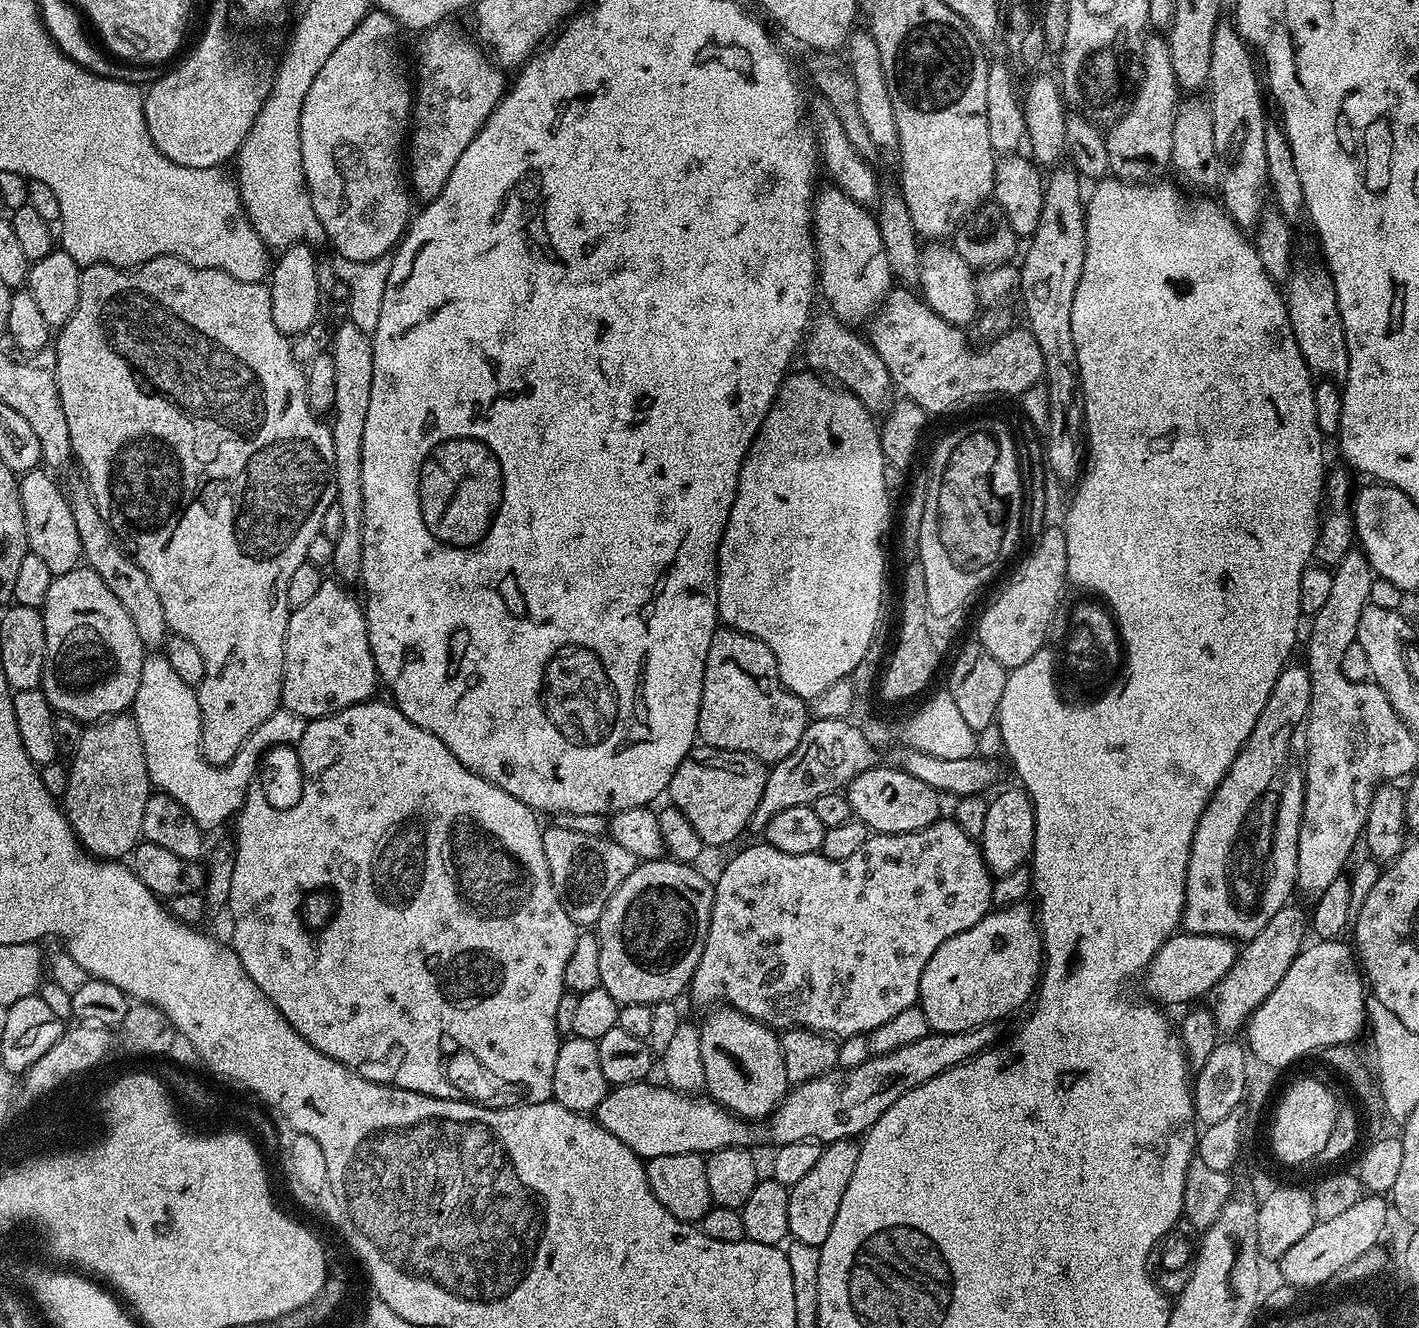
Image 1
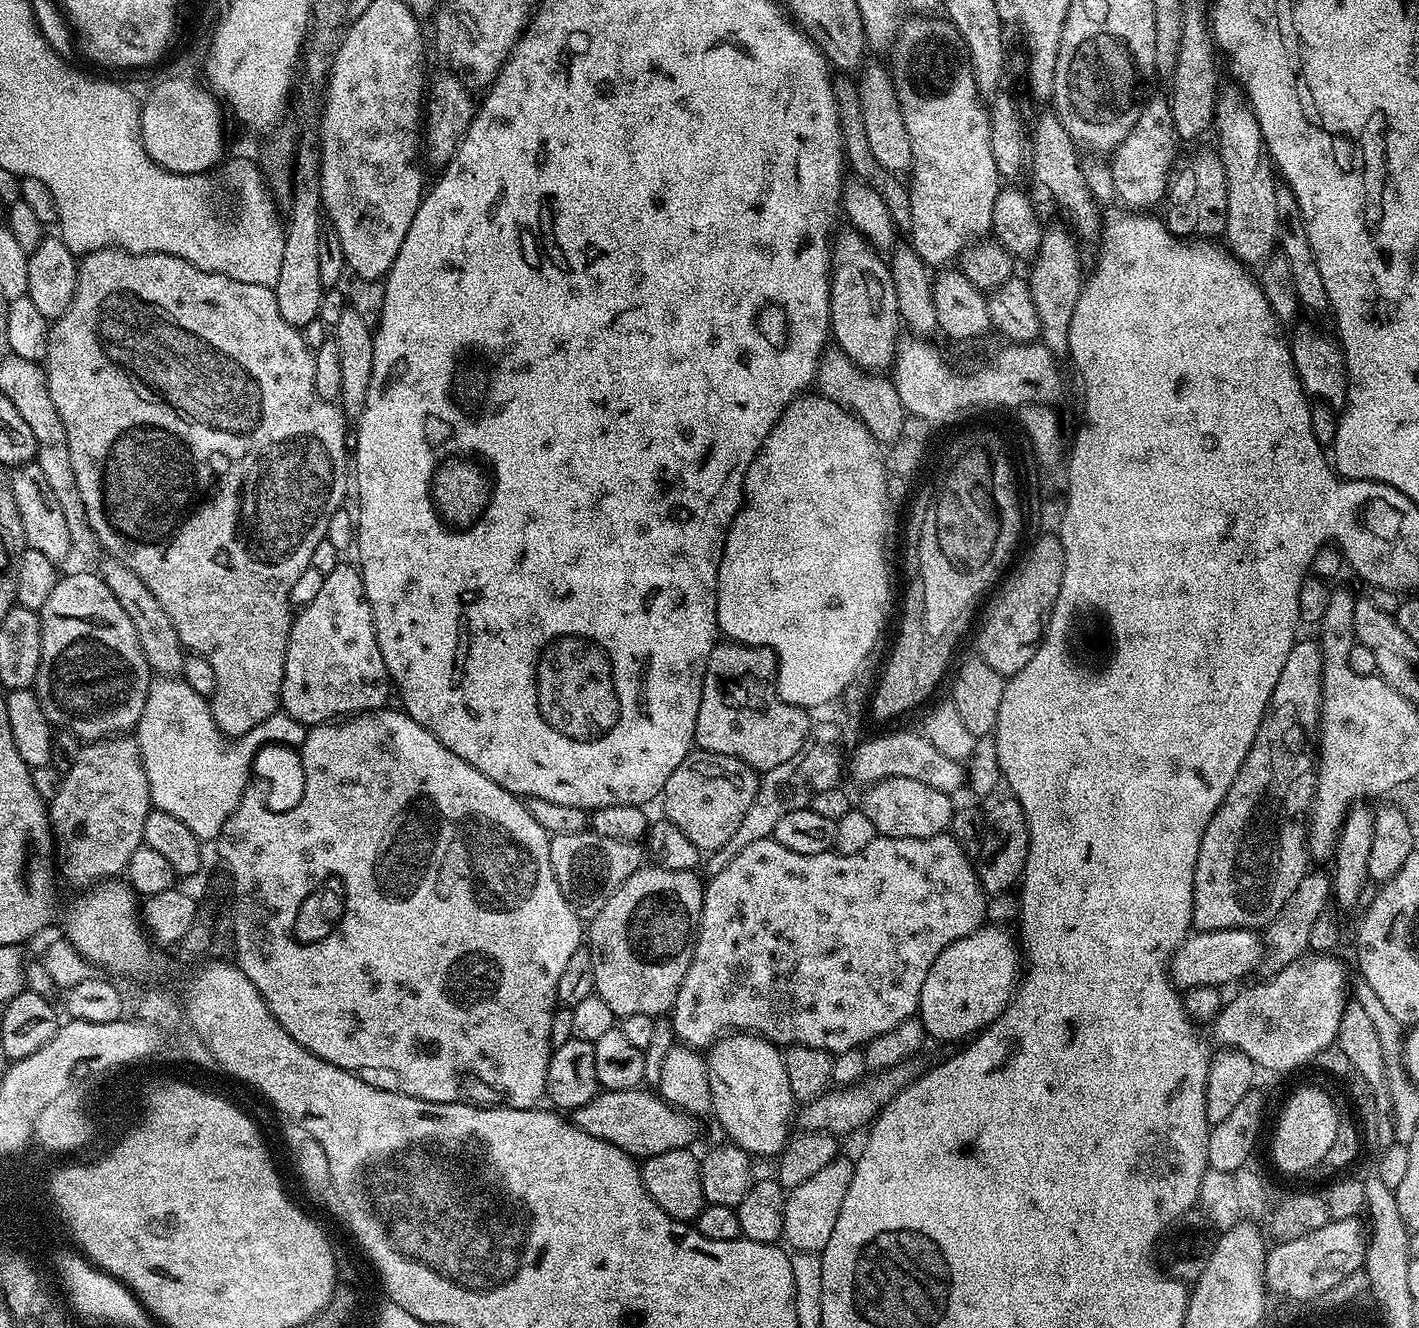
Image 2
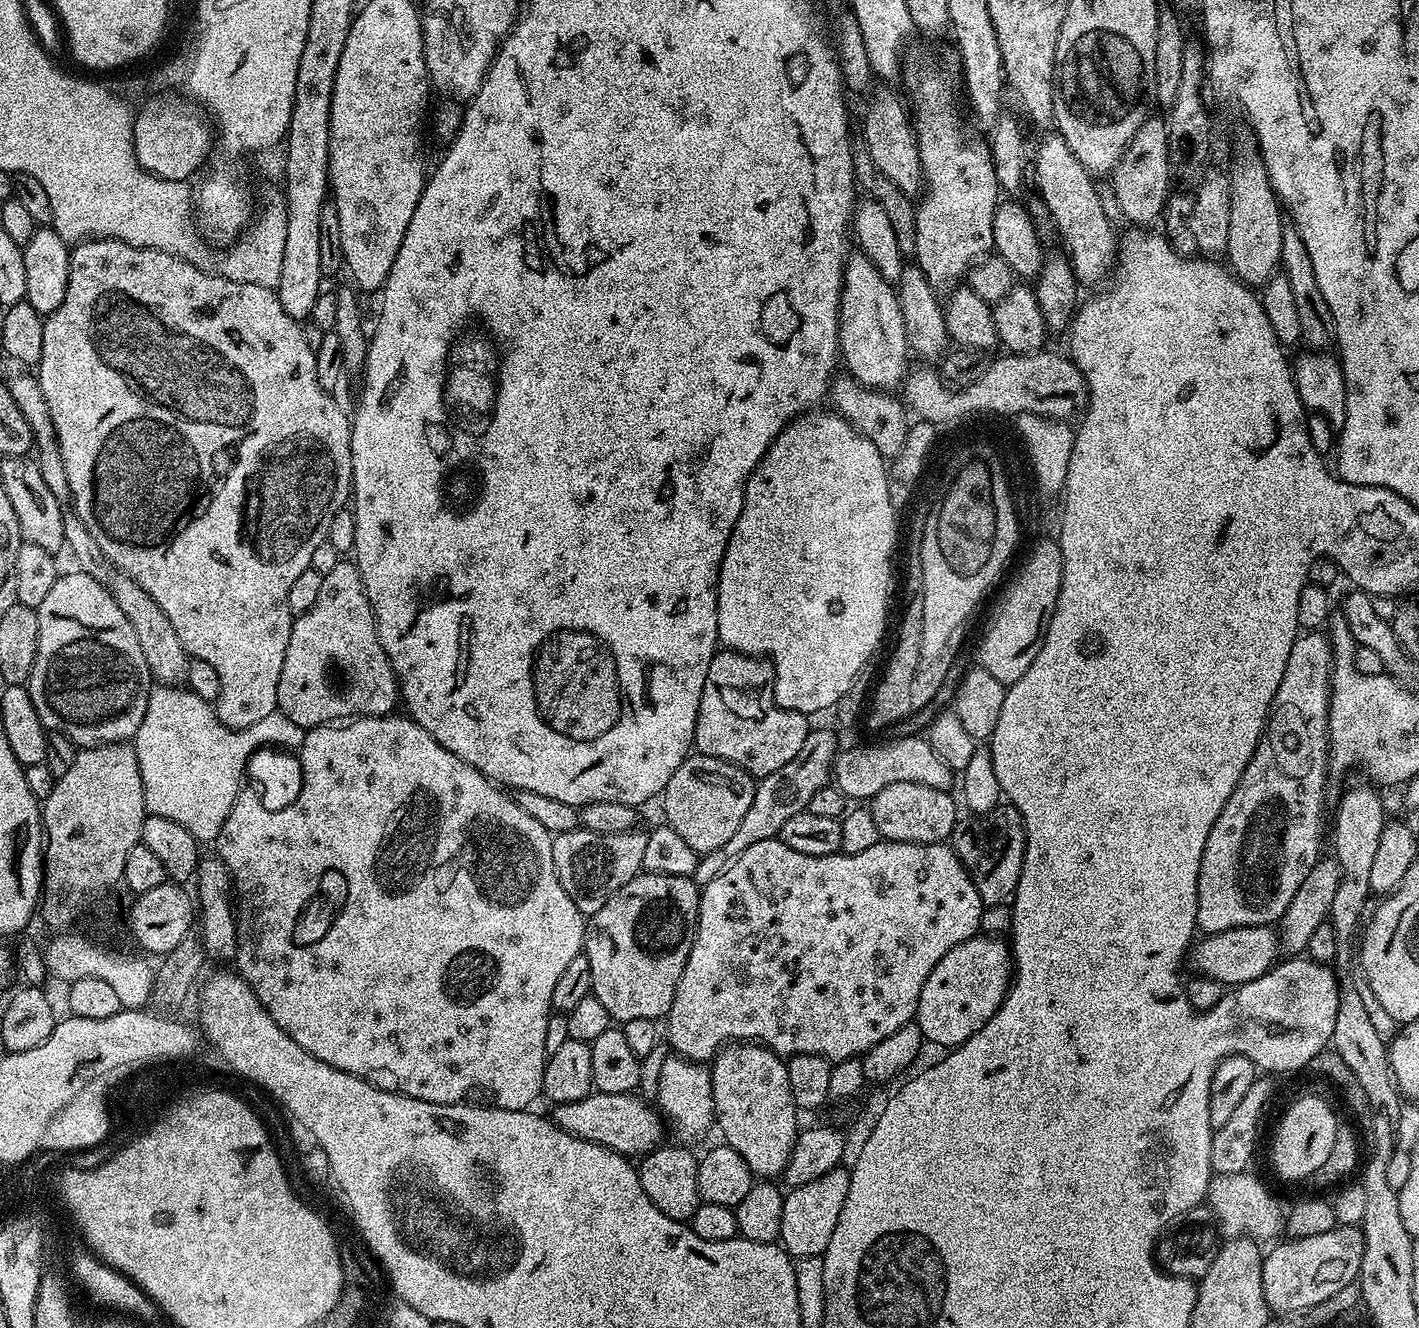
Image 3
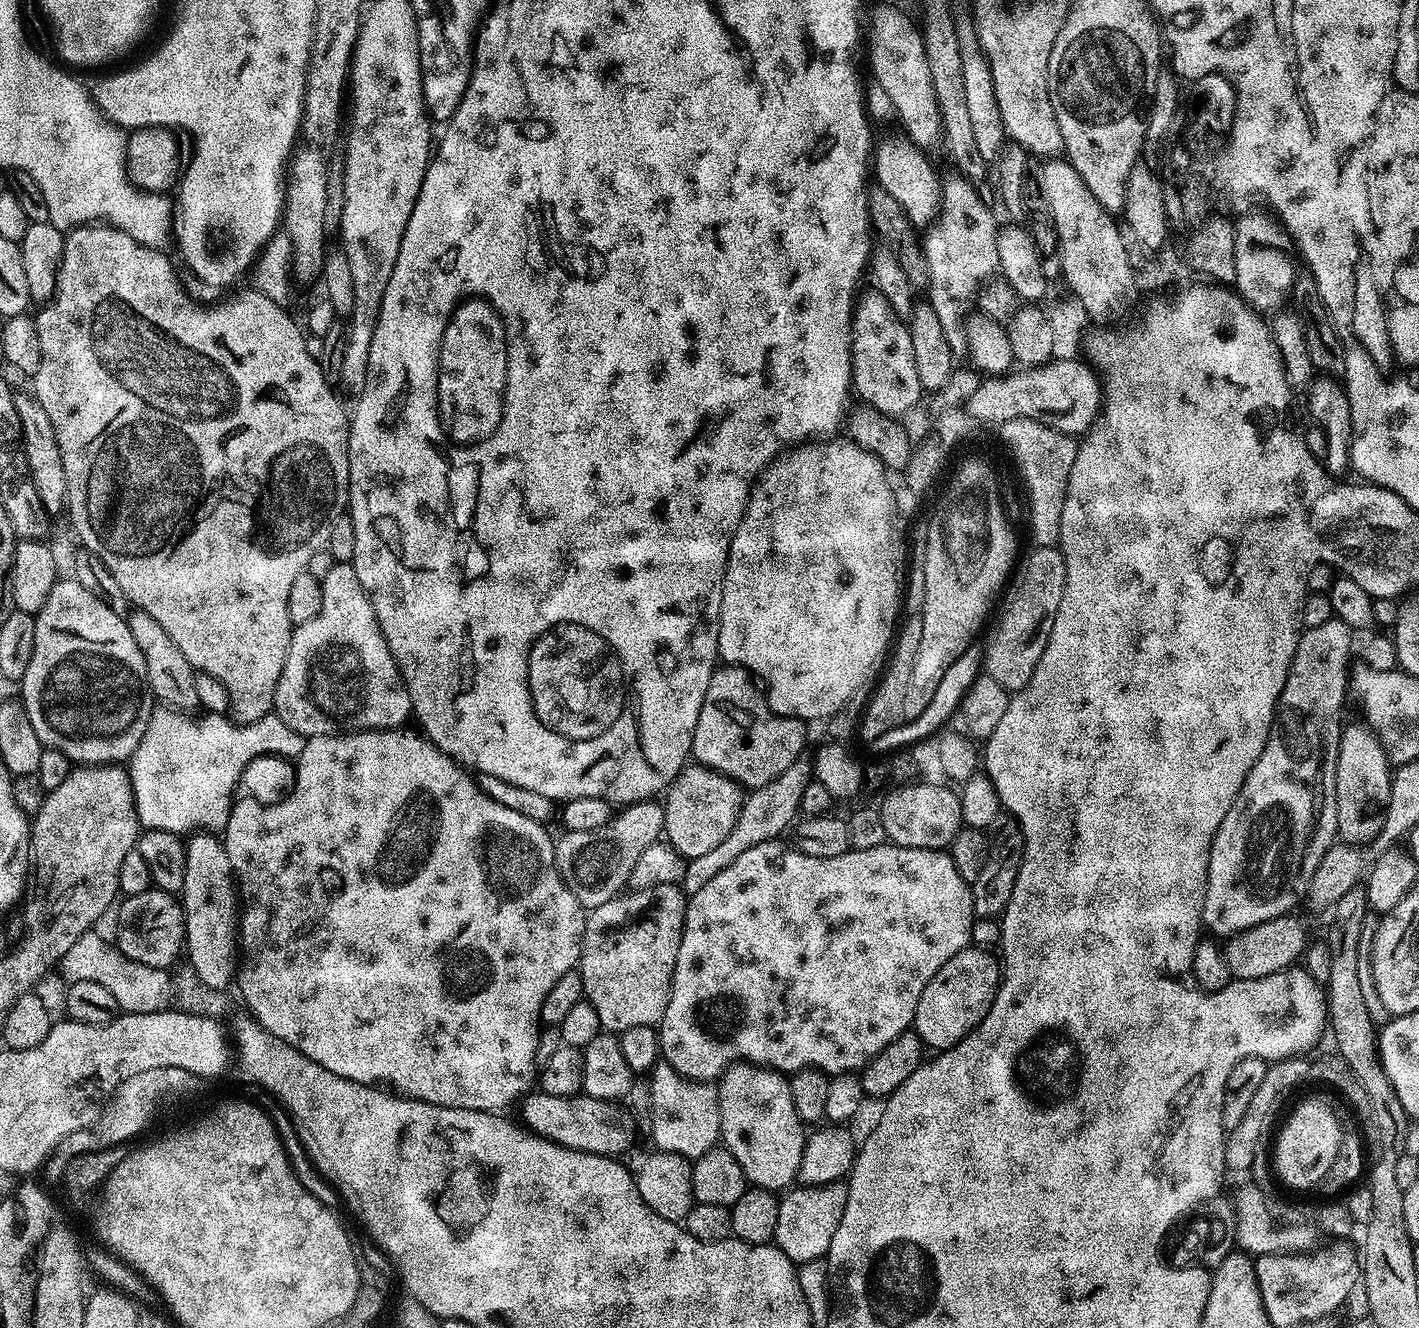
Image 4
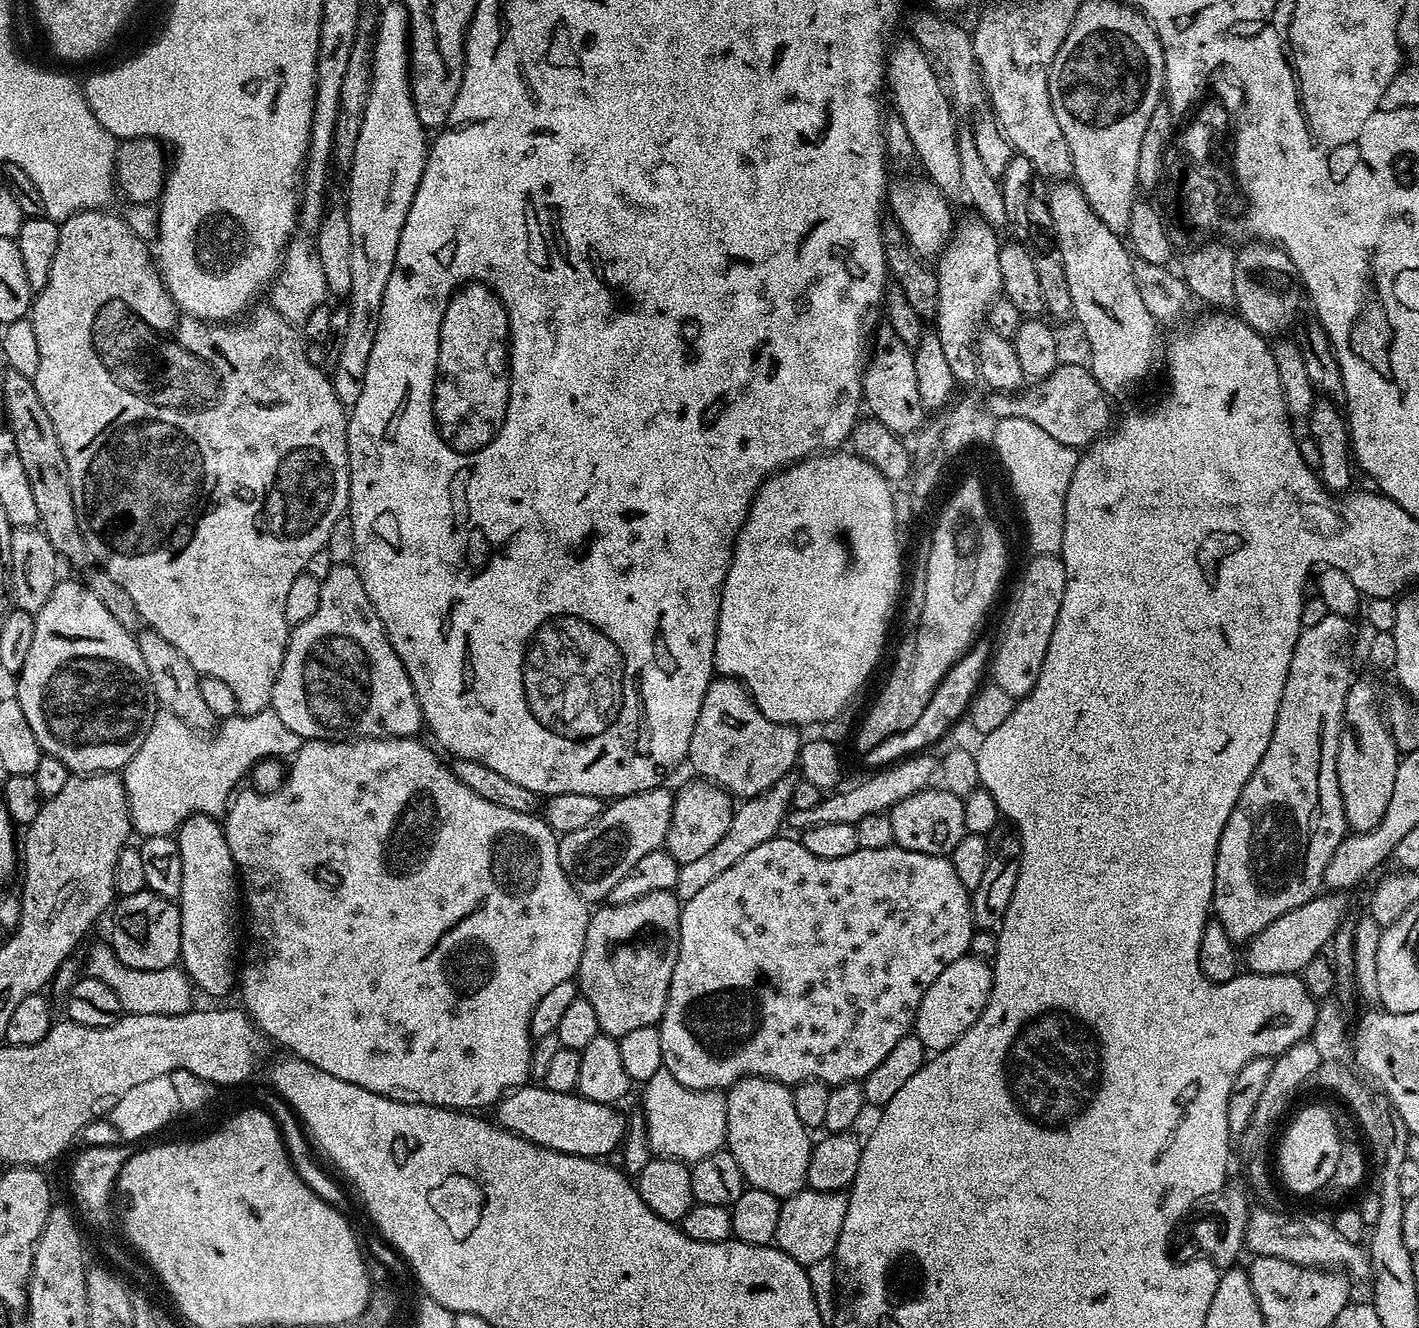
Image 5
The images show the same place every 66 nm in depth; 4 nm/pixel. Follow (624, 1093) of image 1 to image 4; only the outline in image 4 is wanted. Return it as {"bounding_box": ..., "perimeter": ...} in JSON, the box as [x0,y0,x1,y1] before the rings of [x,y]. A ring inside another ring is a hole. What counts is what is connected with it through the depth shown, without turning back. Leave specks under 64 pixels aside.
{"bounding_box":[523,1090,638,1158],"perimeter":[[[536,1090],[523,1097],[524,1104],[523,1123],[531,1131],[540,1136],[553,1140],[555,1144],[561,1144],[574,1150],[582,1150],[590,1154],[602,1154],[613,1158],[623,1157],[623,1152],[628,1152],[632,1148],[632,1143],[638,1139],[636,1120],[623,1103],[615,1100],[603,1100],[602,1098],[590,1098],[583,1094],[575,1096],[551,1096],[545,1092]]]}

